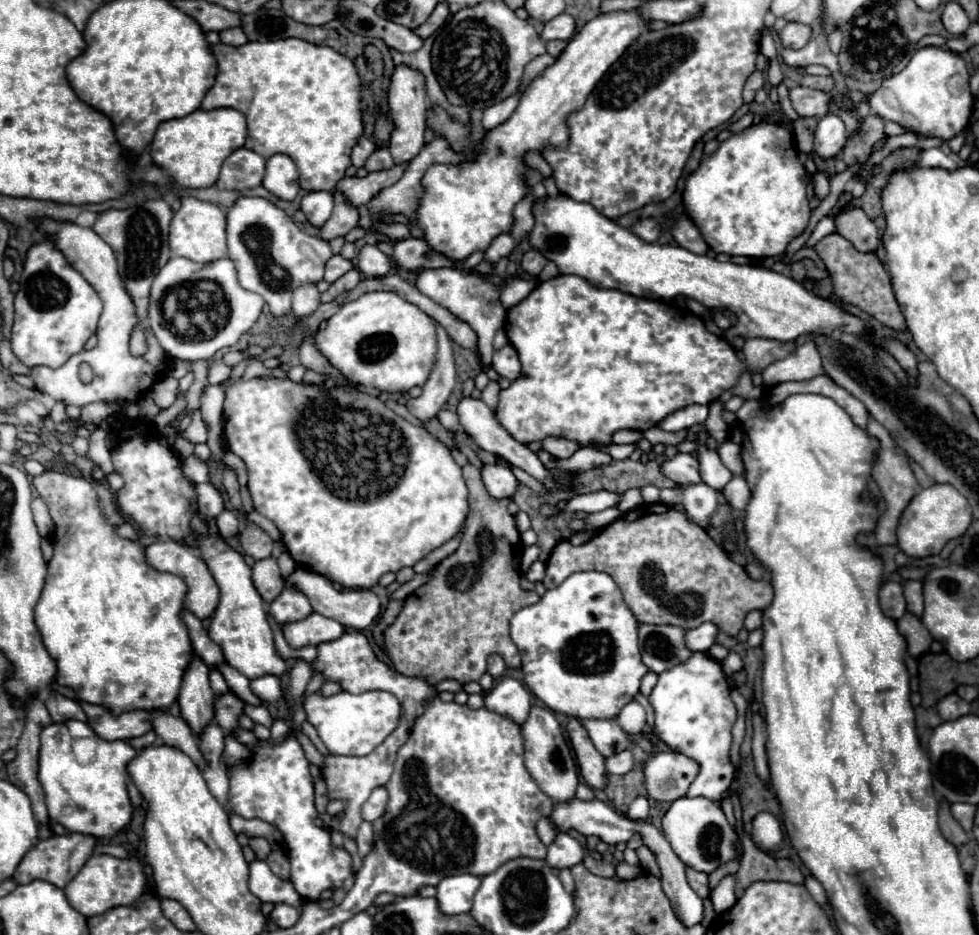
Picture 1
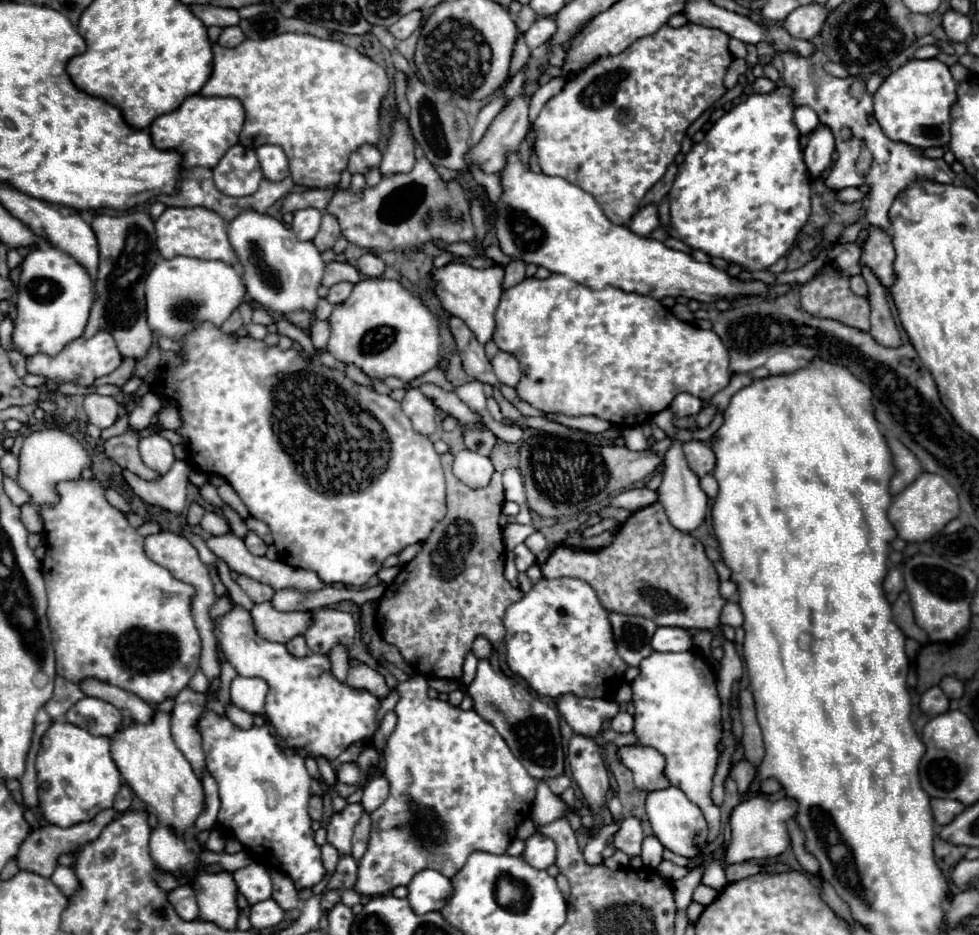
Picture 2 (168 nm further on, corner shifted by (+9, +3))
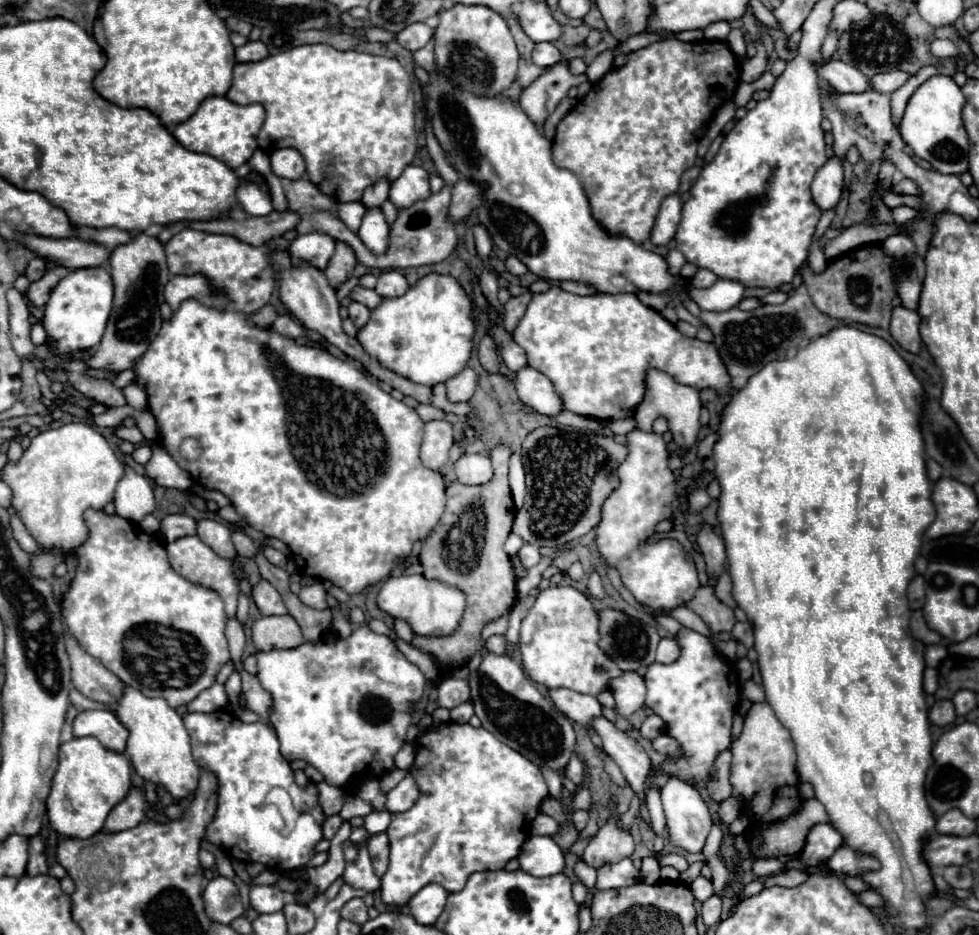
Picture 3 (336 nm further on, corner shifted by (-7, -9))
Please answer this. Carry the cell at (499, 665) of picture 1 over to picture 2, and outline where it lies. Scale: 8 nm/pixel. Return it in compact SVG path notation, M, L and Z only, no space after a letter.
M480 636L480 638L474 640L472 652L474 652L474 656L476 656L478 660L490 660L490 656L492 656L492 644L490 644L486 638Z

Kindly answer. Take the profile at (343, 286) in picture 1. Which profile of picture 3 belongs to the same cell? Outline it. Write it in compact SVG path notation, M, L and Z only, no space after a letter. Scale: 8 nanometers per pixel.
M352 302L348 306L348 312L350 312L350 318L356 324L356 328L366 326L366 322L370 320L370 310L364 304L360 304L360 302Z

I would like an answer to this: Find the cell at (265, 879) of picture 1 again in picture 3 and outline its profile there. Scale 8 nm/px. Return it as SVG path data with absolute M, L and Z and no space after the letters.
M252 886L250 888L250 906L260 914L280 912L284 908L284 892L274 886Z

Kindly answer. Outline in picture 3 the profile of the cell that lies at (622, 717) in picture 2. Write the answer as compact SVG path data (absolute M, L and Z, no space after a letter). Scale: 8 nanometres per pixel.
M656 714L648 716L648 718L644 720L642 728L640 728L640 734L642 734L644 738L650 738L650 740L658 738L662 732L664 732L664 720L662 720L660 716L656 716Z

